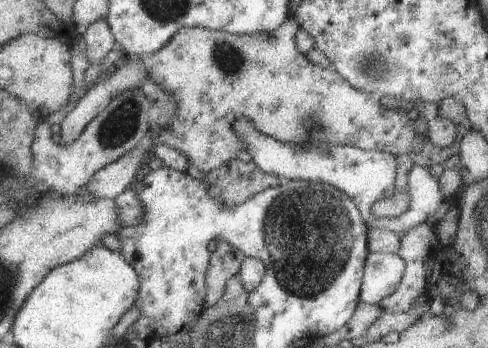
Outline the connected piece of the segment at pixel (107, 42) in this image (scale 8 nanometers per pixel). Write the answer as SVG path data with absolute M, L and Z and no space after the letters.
M99 20L95 24L90 24L87 32L83 35L85 42L85 58L89 64L101 64L103 59L117 44L117 39L113 36L111 25L105 20Z

